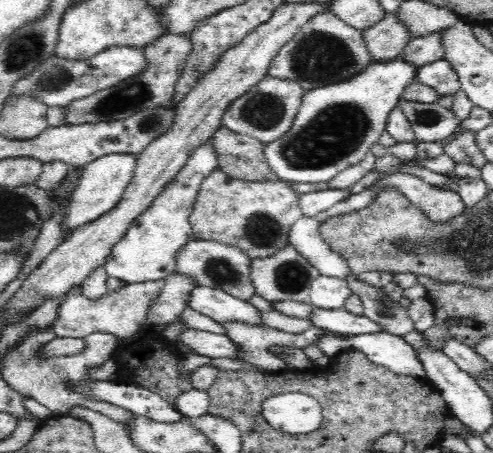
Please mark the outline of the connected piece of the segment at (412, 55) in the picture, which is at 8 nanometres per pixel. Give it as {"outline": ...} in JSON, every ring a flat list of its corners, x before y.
{"outline":[[434,32,424,37,412,38,401,55,406,58,406,62,410,61,418,67,444,59,446,52,442,45,442,35,444,32]]}

